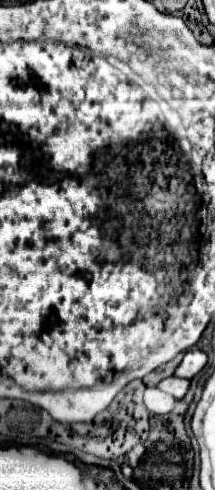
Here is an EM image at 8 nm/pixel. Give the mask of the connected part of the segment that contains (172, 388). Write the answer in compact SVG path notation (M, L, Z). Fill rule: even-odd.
M167 377L157 385L157 389L173 395L175 399L181 399L187 393L187 387L189 387L189 381L187 379L177 379L177 377Z

